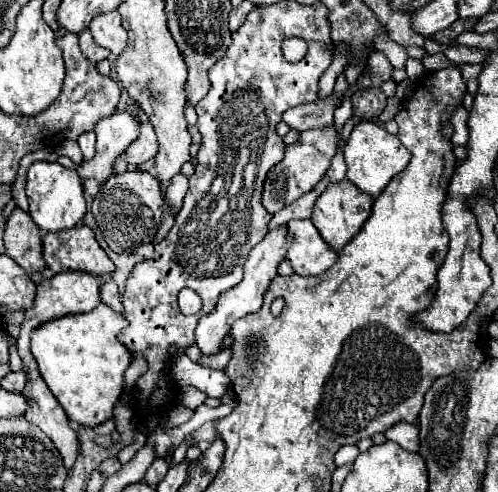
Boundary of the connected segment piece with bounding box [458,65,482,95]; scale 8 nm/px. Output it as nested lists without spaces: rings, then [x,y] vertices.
[[[458,65],[458,67],[460,67],[460,73],[462,73],[462,79],[466,81],[468,91],[474,95],[476,89],[478,89],[478,81],[476,81],[476,77],[478,77],[482,65]]]

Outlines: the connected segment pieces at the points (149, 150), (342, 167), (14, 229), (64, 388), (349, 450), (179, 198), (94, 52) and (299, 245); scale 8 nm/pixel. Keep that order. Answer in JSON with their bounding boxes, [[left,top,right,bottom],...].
[[124,121,158,167],[326,151,346,183],[4,207,46,273],[32,303,132,427],[334,445,358,467],[164,173,189,211],[78,29,110,63],[286,219,338,277]]

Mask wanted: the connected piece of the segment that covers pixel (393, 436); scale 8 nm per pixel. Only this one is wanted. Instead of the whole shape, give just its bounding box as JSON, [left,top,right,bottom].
[384,423,418,453]

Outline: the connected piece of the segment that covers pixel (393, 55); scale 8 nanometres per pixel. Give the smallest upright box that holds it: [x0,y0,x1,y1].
[374,35,408,69]

